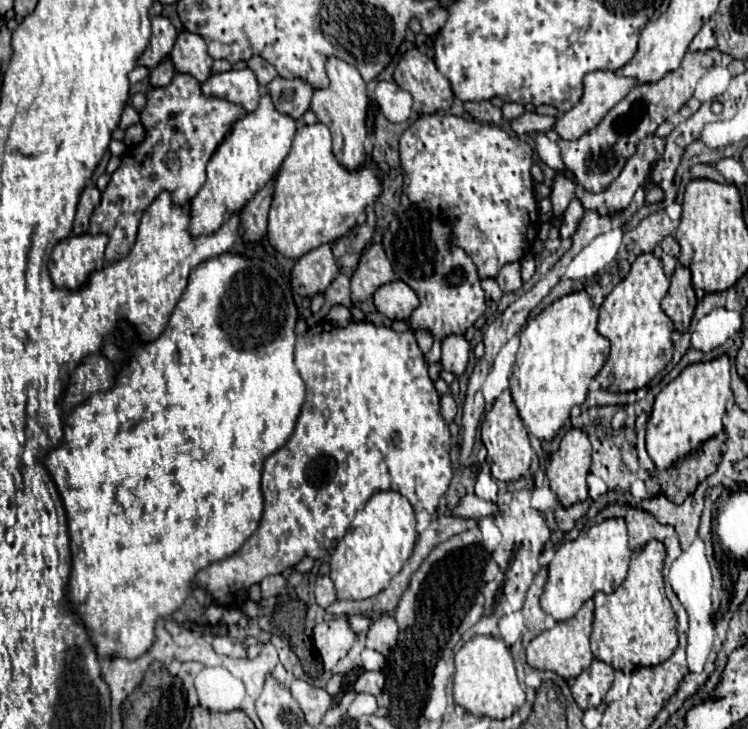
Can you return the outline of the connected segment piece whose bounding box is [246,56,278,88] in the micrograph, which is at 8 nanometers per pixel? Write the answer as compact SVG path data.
M252 56L252 58L246 62L246 66L256 74L256 80L258 80L260 88L262 88L262 86L266 86L272 78L276 78L276 76L278 76L278 74L276 74L276 70L274 70L274 66L272 66L272 64L268 64L268 62L264 62L260 56Z

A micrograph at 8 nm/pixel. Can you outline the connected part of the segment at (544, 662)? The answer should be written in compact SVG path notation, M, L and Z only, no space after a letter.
M586 600L582 608L566 622L556 622L554 628L540 632L526 648L526 658L532 668L540 670L552 670L560 674L564 680L576 678L582 670L586 670L592 662L592 650L590 650L590 632L592 632L592 618L594 618L594 600Z

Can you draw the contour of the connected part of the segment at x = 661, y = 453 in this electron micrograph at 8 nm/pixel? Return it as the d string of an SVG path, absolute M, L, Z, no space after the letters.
M728 354L686 366L666 388L662 388L656 396L646 432L646 448L656 468L672 466L676 458L690 454L700 442L704 442L704 438L712 438L722 432L722 414L726 412L726 402L730 398L732 390Z

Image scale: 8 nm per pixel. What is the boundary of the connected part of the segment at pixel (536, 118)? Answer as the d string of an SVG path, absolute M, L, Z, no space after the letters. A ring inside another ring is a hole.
M524 112L520 118L512 120L512 130L516 134L534 134L534 132L550 132L556 124L556 116L542 116L536 112Z

